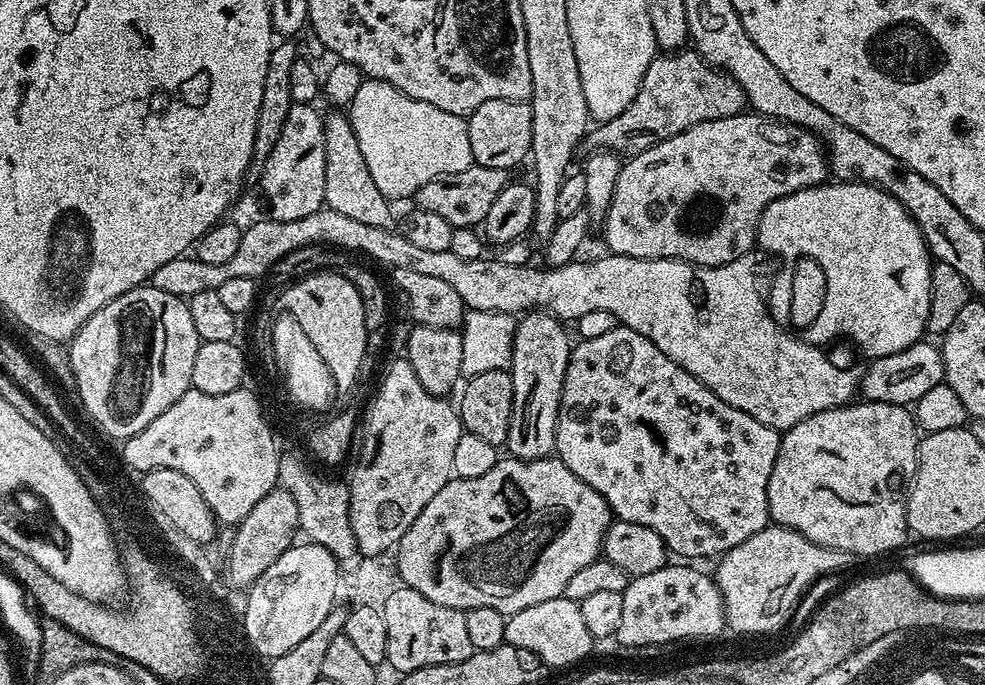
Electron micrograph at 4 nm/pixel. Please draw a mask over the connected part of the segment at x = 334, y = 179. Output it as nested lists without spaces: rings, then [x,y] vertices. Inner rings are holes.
[[[340,110],[324,116],[324,141],[326,142],[326,186],[324,187],[324,203],[330,210],[338,210],[338,214],[349,216],[366,226],[392,228],[392,208],[387,196],[378,190],[374,177],[366,166],[366,158],[362,158],[362,146],[358,146],[358,138],[354,134],[354,126],[347,115]]]

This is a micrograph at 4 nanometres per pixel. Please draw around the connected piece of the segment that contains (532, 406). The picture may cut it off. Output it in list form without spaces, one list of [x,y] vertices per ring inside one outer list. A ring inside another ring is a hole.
[[[533,310],[525,312],[519,317],[516,333],[514,334],[514,346],[512,347],[512,385],[514,386],[514,410],[510,420],[508,431],[507,451],[517,460],[541,460],[543,456],[552,456],[556,447],[556,423],[560,413],[562,402],[562,390],[566,378],[566,366],[568,365],[568,332],[563,323],[557,320],[550,312]]]

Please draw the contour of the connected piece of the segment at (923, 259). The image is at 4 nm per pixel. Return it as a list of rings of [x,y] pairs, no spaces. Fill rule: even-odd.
[[[825,182],[816,184],[812,188],[803,188],[797,192],[790,192],[788,196],[778,197],[774,202],[766,205],[764,213],[760,216],[760,223],[756,225],[756,244],[784,259],[785,272],[778,273],[772,280],[772,296],[770,292],[772,317],[782,325],[789,324],[791,331],[800,339],[806,341],[807,344],[828,346],[831,340],[836,340],[839,336],[845,336],[846,339],[853,340],[865,352],[865,357],[875,358],[886,354],[898,354],[898,350],[906,350],[906,346],[914,346],[925,339],[928,315],[930,314],[930,274],[932,273],[934,260],[929,253],[926,242],[922,238],[922,234],[918,230],[918,226],[912,221],[912,215],[904,209],[902,202],[898,202],[889,192],[883,192],[875,184]],[[803,260],[809,260],[816,267],[816,284],[818,287],[824,288],[824,293],[821,294],[820,301],[816,304],[817,312],[808,312],[805,316],[800,313],[804,308],[804,288],[802,285],[796,284],[796,271],[799,270],[800,263]]]

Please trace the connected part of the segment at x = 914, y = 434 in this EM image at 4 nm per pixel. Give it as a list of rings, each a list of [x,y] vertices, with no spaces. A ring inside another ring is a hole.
[[[853,402],[834,410],[822,410],[794,427],[787,429],[780,437],[778,458],[774,462],[774,470],[770,474],[768,487],[768,514],[771,523],[780,524],[783,528],[792,528],[798,534],[810,538],[810,542],[821,544],[827,548],[837,548],[849,552],[854,558],[860,556],[880,556],[883,552],[892,552],[904,544],[904,539],[909,539],[908,530],[908,493],[910,485],[916,479],[916,461],[920,451],[921,437],[916,427],[916,417],[903,404],[883,404],[882,402]]]

